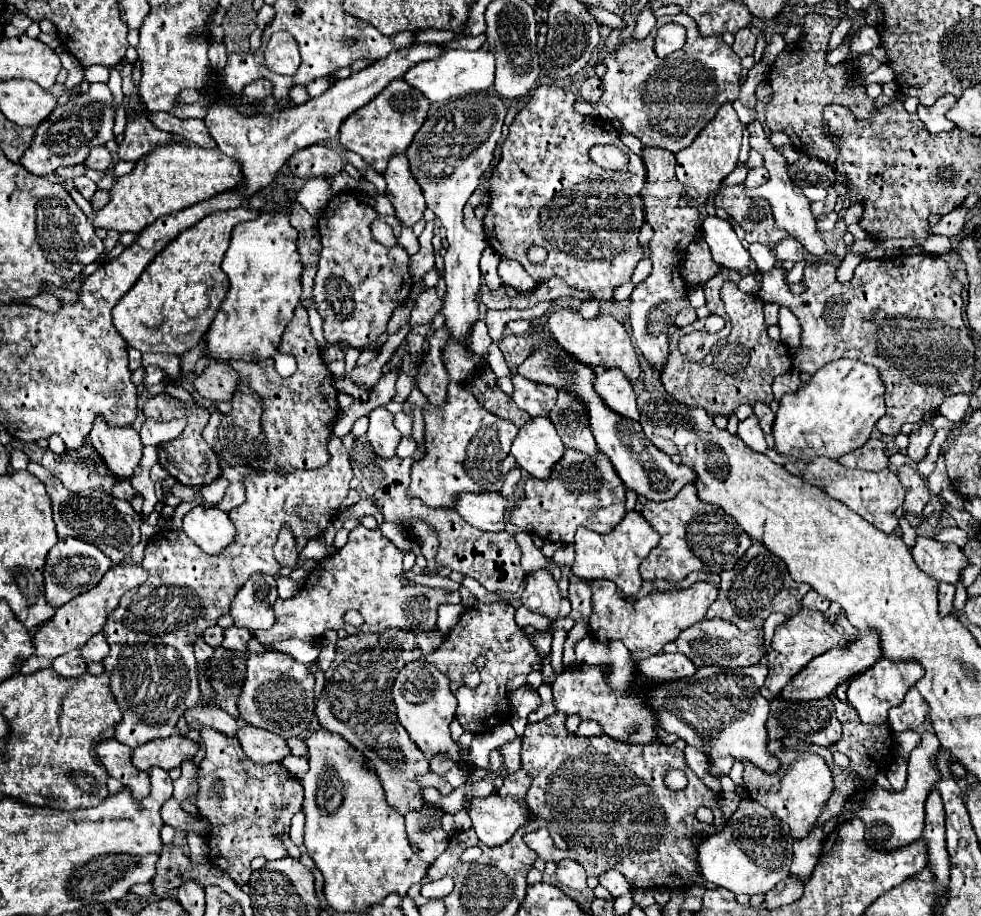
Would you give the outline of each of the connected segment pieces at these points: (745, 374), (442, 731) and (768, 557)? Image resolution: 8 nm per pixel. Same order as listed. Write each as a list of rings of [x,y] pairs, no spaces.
[[[726,282],[722,288],[722,300],[726,312],[732,320],[732,332],[726,342],[712,346],[710,354],[700,362],[690,362],[682,358],[676,346],[670,348],[670,362],[662,372],[660,380],[666,392],[680,404],[688,408],[704,408],[710,418],[724,416],[730,418],[740,404],[754,406],[756,402],[772,402],[772,382],[776,376],[786,374],[792,368],[788,346],[774,342],[764,324],[762,306],[756,294],[746,294],[738,290],[734,282]]]
[[[424,660],[410,662],[410,666],[400,670],[392,688],[392,696],[398,708],[398,722],[428,758],[442,754],[454,762],[460,762],[460,746],[450,738],[450,722],[456,714],[456,696],[450,692],[450,680],[442,672]]]
[[[754,542],[746,554],[736,562],[732,570],[726,570],[720,574],[720,590],[716,602],[710,606],[706,618],[722,618],[728,622],[734,622],[740,630],[750,630],[750,628],[762,628],[764,620],[772,612],[784,612],[794,616],[802,608],[802,596],[812,590],[806,584],[794,582],[786,570],[786,564],[768,552],[768,548],[762,542]]]

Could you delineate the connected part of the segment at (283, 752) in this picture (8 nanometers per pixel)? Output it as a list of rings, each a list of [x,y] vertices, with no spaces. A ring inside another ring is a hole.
[[[242,724],[236,736],[240,740],[242,750],[254,764],[264,766],[270,762],[282,762],[290,754],[286,740],[266,730],[254,730],[254,726]]]

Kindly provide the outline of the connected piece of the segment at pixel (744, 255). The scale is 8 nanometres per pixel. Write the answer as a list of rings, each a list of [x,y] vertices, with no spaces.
[[[708,216],[701,224],[703,239],[710,246],[712,260],[724,268],[744,270],[748,268],[750,254],[740,244],[732,226],[718,216]]]

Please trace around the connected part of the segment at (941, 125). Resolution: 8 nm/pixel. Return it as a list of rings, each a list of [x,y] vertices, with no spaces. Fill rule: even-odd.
[[[946,94],[946,96],[938,98],[934,106],[930,106],[930,108],[928,106],[920,106],[918,108],[918,116],[920,116],[920,120],[924,122],[924,126],[926,126],[926,130],[930,134],[948,132],[948,130],[954,128],[954,124],[946,118],[946,112],[954,106],[954,102],[956,102],[956,98]]]

